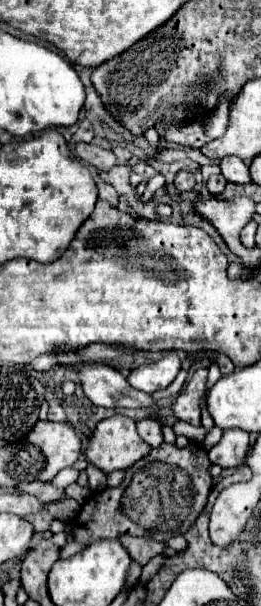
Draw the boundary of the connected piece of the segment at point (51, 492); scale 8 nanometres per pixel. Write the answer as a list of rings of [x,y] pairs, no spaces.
[[[36,480],[30,482],[30,484],[20,484],[18,490],[36,496],[36,498],[40,498],[42,502],[52,502],[52,500],[58,500],[58,496],[60,496],[60,498],[64,496],[64,492],[62,492],[60,488],[56,488],[56,486],[48,484],[48,482],[36,482]]]

